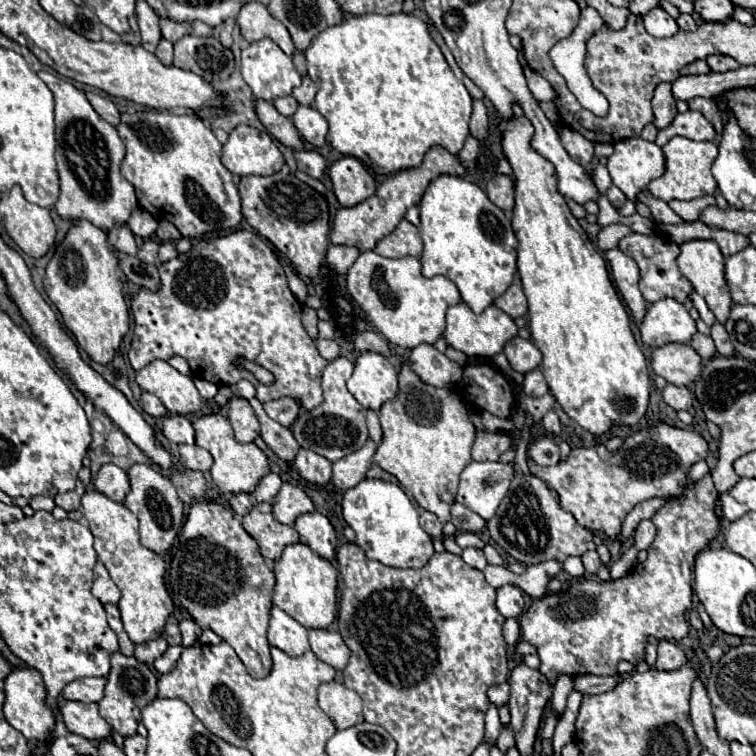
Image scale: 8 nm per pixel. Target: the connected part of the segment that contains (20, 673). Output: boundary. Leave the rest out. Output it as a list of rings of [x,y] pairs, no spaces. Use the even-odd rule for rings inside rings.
[[[15,668],[7,680],[5,680],[5,706],[3,706],[3,712],[5,712],[5,718],[7,722],[19,730],[27,740],[47,740],[53,730],[55,730],[55,710],[51,706],[45,704],[45,696],[47,696],[47,690],[45,690],[45,684],[43,684],[43,676],[33,670],[33,668]]]

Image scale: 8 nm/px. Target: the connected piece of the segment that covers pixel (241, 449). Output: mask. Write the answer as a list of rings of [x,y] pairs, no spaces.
[[[209,414],[201,416],[193,422],[195,426],[195,442],[197,446],[205,448],[213,456],[213,466],[211,466],[211,478],[217,484],[217,488],[223,494],[237,494],[237,492],[247,492],[251,494],[259,480],[269,474],[269,462],[263,450],[259,450],[253,442],[241,444],[233,438],[233,428],[229,420],[221,414]]]

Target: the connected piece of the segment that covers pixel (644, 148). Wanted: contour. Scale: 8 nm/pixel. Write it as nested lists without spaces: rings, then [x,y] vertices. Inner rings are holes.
[[[643,138],[619,140],[615,152],[609,156],[607,170],[613,184],[633,200],[639,190],[643,190],[651,180],[665,172],[663,150],[655,142]]]

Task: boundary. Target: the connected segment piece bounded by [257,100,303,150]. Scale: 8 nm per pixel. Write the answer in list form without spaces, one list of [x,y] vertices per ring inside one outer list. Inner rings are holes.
[[[257,100],[257,116],[263,122],[269,136],[277,138],[283,146],[289,146],[293,150],[303,150],[303,140],[301,140],[297,128],[293,126],[293,122],[287,116],[279,114],[273,104],[269,104],[265,100]]]

